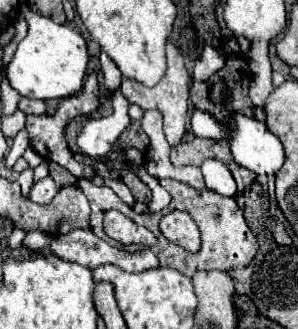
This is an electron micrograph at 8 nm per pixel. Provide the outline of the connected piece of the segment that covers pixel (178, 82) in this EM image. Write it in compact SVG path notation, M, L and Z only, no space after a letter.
M167 43L167 73L155 87L145 87L137 81L123 79L121 93L125 95L125 99L129 103L139 105L143 111L157 109L163 115L163 129L165 129L165 137L167 137L171 147L175 147L181 141L181 137L185 133L185 123L187 123L187 117L189 117L187 115L187 107L189 107L189 73L185 69L181 53L177 51L177 47L173 43Z

